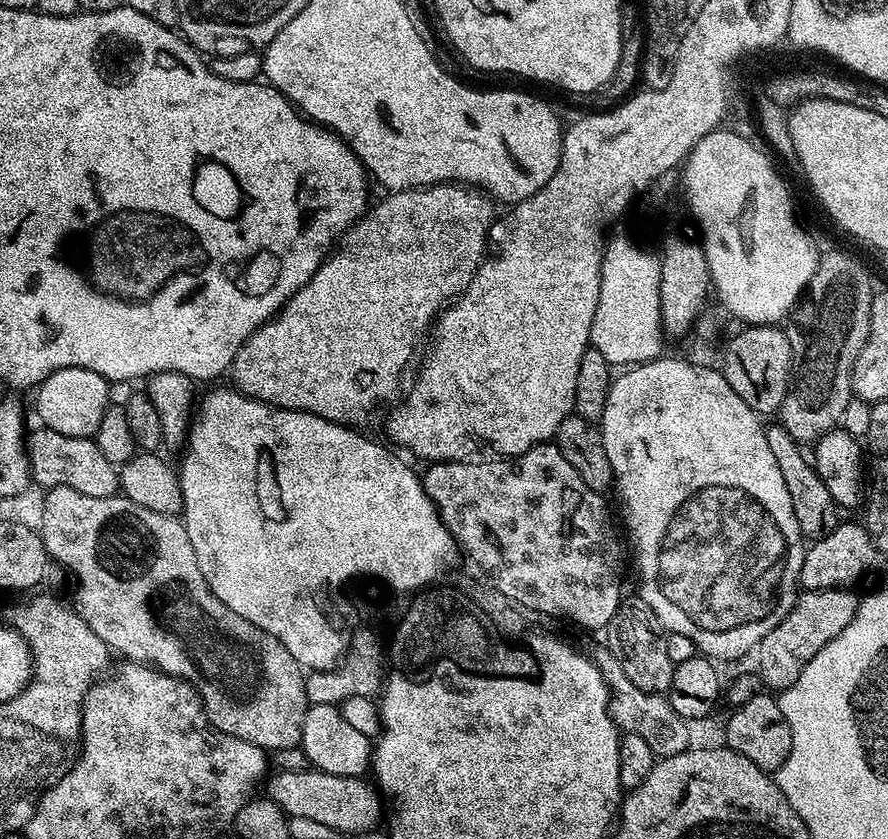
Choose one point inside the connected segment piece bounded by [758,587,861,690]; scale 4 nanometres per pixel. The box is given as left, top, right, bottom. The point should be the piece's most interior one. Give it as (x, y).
(820, 614)

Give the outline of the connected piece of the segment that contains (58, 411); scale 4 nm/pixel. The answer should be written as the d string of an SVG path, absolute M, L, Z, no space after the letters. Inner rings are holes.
M63 368L50 374L50 378L43 380L34 392L39 423L70 438L95 437L98 425L102 423L102 414L106 414L110 406L109 385L109 381L97 372L85 368Z

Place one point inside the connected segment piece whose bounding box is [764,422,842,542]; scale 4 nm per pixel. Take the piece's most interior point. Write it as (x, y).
(818, 514)

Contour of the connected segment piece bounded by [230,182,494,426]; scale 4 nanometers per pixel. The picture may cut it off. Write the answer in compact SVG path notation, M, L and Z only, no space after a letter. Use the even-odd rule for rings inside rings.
M453 182L450 184L432 184L429 188L407 188L404 192L394 192L385 195L385 200L380 200L376 205L369 207L365 211L364 215L344 233L342 239L339 241L338 249L340 252L333 251L331 255L325 259L324 263L320 265L320 268L312 277L310 282L306 282L306 286L302 286L295 294L288 299L288 303L284 305L282 311L275 318L268 321L267 324L262 325L255 334L238 350L238 354L234 358L230 369L230 380L231 387L235 388L237 392L240 392L244 396L249 396L255 400L261 400L263 404L273 404L276 408L289 408L295 412L309 412L315 416L321 416L326 418L330 422L335 424L347 424L349 426L364 426L368 419L376 412L376 407L379 404L384 404L387 400L395 401L397 399L396 391L400 388L400 375L404 372L404 367L412 360L412 355L416 352L416 347L420 344L420 339L425 339L426 333L429 331L430 325L435 321L436 317L456 299L465 292L470 286L470 282L474 278L476 271L480 269L480 265L484 263L486 259L486 253L489 251L490 245L488 243L488 231L492 228L492 221L494 219L494 213L492 213L492 204L494 205L493 197L485 194L479 187L476 186L465 186L459 182Z

